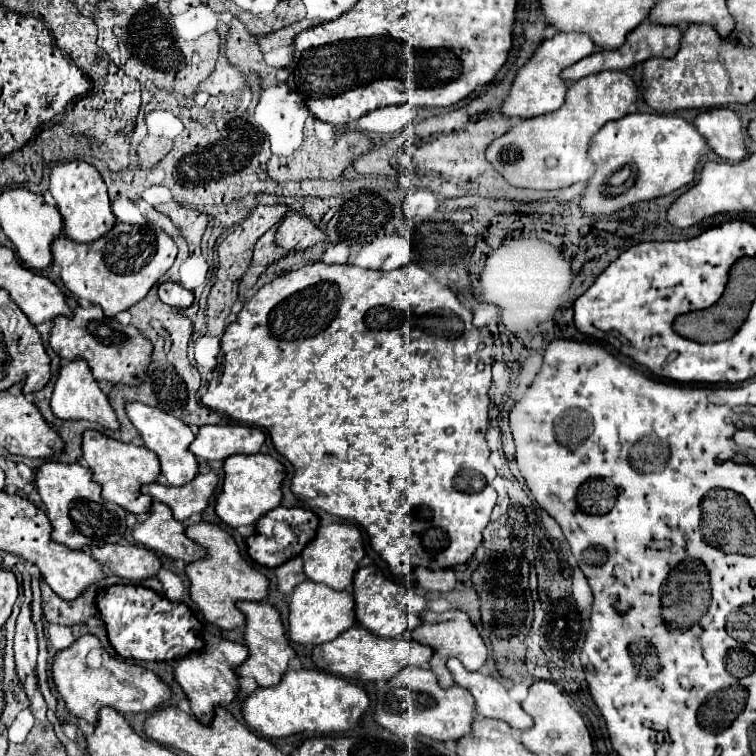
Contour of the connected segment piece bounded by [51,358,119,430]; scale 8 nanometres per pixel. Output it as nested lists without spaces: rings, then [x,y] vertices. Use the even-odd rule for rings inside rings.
[[[83,358],[71,360],[59,368],[59,376],[57,376],[57,382],[53,388],[53,396],[51,396],[51,410],[57,418],[63,418],[63,420],[89,420],[89,422],[101,424],[103,428],[119,430],[117,416],[109,404],[107,396],[97,386],[97,382]]]

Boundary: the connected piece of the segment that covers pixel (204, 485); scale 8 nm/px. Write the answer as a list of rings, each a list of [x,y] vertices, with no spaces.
[[[207,472],[207,474],[197,474],[191,482],[183,486],[165,486],[159,482],[151,482],[143,486],[143,494],[149,494],[153,500],[159,500],[167,504],[173,510],[175,520],[183,522],[195,512],[203,512],[209,498],[215,492],[217,486],[217,474]]]

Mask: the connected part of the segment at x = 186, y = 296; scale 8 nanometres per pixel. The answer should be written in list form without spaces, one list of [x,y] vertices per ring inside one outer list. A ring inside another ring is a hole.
[[[161,282],[157,294],[159,294],[161,302],[165,302],[167,306],[173,306],[173,308],[187,308],[193,304],[193,292],[183,288],[177,282]]]

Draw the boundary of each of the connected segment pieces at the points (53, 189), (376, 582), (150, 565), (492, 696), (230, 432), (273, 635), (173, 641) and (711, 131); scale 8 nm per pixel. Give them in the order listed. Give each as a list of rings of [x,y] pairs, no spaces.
[[[73,160],[67,164],[53,166],[49,192],[53,194],[53,198],[57,202],[59,214],[63,218],[63,230],[71,240],[75,240],[79,244],[87,244],[87,242],[101,238],[115,226],[115,216],[111,212],[107,186],[105,186],[101,174],[91,164],[87,164],[83,160]]]
[[[365,566],[355,572],[351,594],[355,600],[357,624],[383,638],[399,638],[405,630],[419,626],[421,620],[415,614],[425,610],[425,602],[427,602],[425,598],[415,596],[403,584],[397,584],[385,578],[385,574],[377,566]]]
[[[107,544],[91,546],[91,554],[101,564],[107,564],[109,570],[121,578],[141,580],[149,578],[161,566],[159,558],[143,546],[125,546],[125,544]]]
[[[455,658],[447,662],[447,668],[451,670],[455,684],[467,688],[473,694],[475,712],[479,716],[503,720],[515,730],[527,730],[533,726],[533,718],[523,712],[521,704],[509,696],[507,688],[499,680],[481,672],[467,672]]]
[[[245,424],[201,426],[189,450],[201,460],[225,460],[233,454],[257,454],[265,442],[263,430]]]
[[[241,600],[237,602],[239,610],[245,614],[245,644],[249,650],[247,662],[237,666],[239,676],[251,676],[259,686],[275,686],[283,672],[289,668],[289,660],[295,658],[295,650],[289,646],[289,640],[285,636],[285,628],[281,622],[281,614],[277,612],[275,606],[267,602],[249,602]]]
[[[115,584],[99,590],[99,614],[105,622],[111,646],[123,658],[175,660],[193,650],[201,650],[205,644],[199,636],[201,624],[185,604],[171,602],[163,594],[143,586]]]
[[[711,108],[701,112],[693,126],[703,134],[709,148],[727,162],[739,162],[745,158],[743,128],[739,116],[729,108]]]

